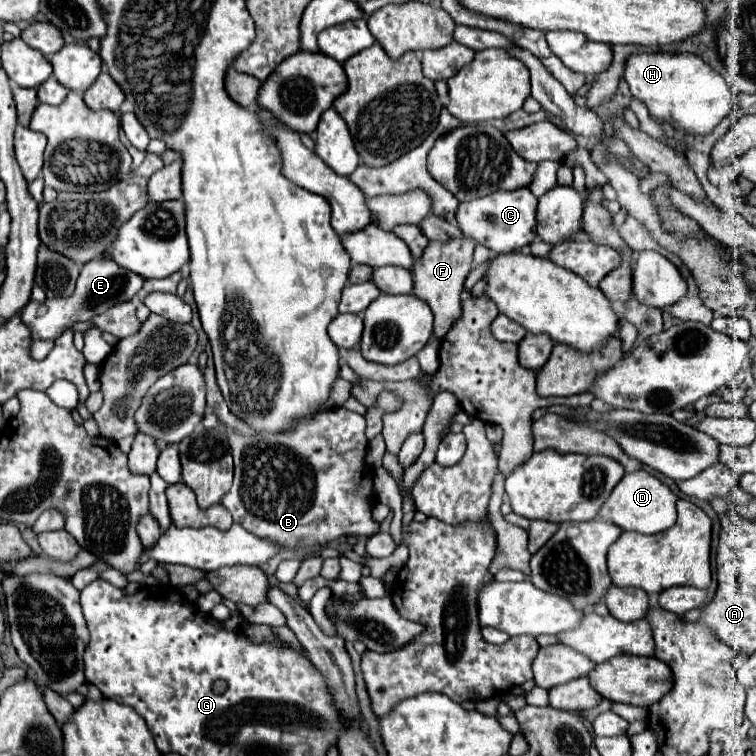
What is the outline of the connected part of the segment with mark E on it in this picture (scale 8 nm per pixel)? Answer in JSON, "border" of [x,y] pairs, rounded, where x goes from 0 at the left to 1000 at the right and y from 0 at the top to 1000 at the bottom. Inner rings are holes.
{"border":[[[130,340],[130,343],[122,343],[108,351],[108,358],[106,358],[106,366],[101,374],[101,385],[93,393],[71,393],[71,396],[61,396],[56,401],[40,398],[29,411],[29,422],[42,435],[45,448],[74,448],[87,435],[93,435],[98,427],[122,425],[122,419],[127,414],[138,414],[138,409],[143,409],[159,398],[177,396],[183,382],[188,380],[188,374],[190,374],[188,366],[180,366],[177,361],[159,356],[151,345],[143,345],[140,340]]]}

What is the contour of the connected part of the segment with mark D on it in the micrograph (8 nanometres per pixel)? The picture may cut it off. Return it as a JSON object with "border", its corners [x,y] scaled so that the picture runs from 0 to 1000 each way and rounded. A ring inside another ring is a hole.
{"border":[[[847,620],[820,634],[820,639],[802,660],[802,665],[794,671],[791,684],[817,694],[823,702],[844,702],[852,708],[865,708],[894,692],[894,655],[865,628]]]}

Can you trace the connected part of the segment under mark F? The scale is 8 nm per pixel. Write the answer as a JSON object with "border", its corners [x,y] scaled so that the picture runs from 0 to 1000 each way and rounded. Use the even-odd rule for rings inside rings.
{"border":[[[622,313],[593,316],[593,319],[569,319],[561,337],[548,348],[548,390],[563,398],[574,414],[574,443],[579,448],[593,440],[593,430],[608,419],[608,388],[614,382],[614,369],[624,356],[624,335],[630,319]]]}

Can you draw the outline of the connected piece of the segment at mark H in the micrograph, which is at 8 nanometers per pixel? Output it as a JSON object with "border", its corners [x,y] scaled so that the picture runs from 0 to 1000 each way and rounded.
{"border":[[[836,70],[828,81],[825,104],[836,126],[854,136],[854,142],[860,144],[860,152],[876,160],[889,160],[894,173],[931,179],[942,173],[971,142],[971,123],[968,118],[963,118],[963,110],[958,107],[958,102],[952,102],[952,97],[942,94],[937,83],[926,81],[926,75],[915,70]]]}

